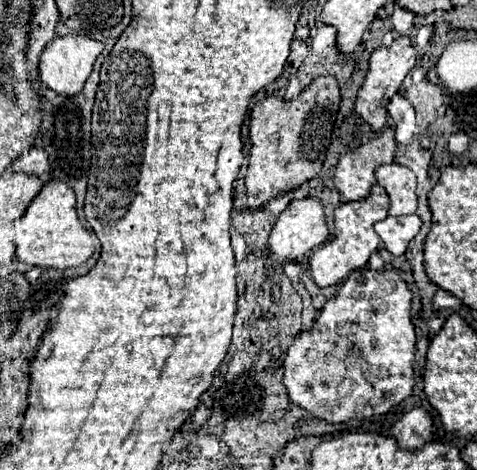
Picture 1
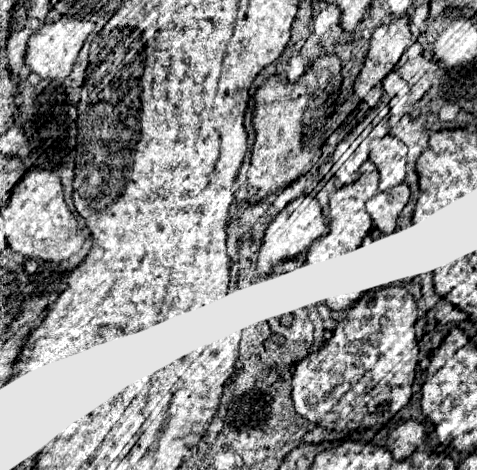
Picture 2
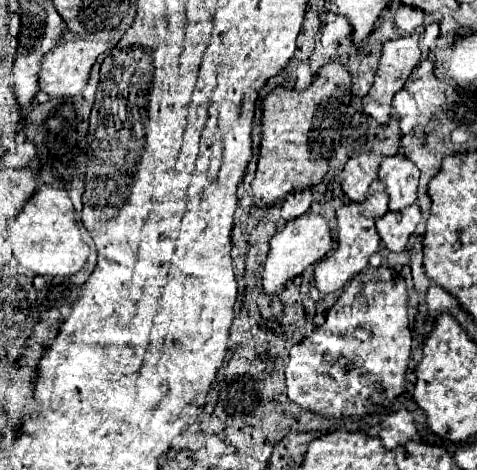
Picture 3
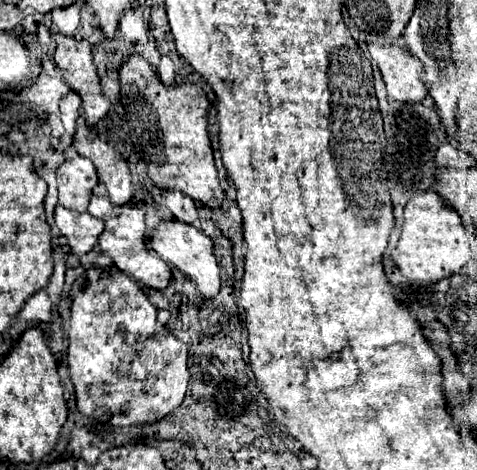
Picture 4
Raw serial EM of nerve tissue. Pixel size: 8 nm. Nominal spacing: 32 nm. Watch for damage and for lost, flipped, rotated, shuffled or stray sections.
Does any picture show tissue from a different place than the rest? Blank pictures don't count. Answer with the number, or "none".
none

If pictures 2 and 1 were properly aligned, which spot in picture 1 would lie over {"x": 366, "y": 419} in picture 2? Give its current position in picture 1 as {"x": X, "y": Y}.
{"x": 367, "y": 409}

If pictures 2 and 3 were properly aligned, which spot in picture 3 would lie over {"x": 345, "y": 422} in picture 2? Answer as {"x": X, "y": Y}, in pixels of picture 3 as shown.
{"x": 339, "y": 410}

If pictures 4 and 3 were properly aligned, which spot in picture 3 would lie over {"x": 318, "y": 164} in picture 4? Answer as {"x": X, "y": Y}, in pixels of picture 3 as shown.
{"x": 154, "y": 163}

